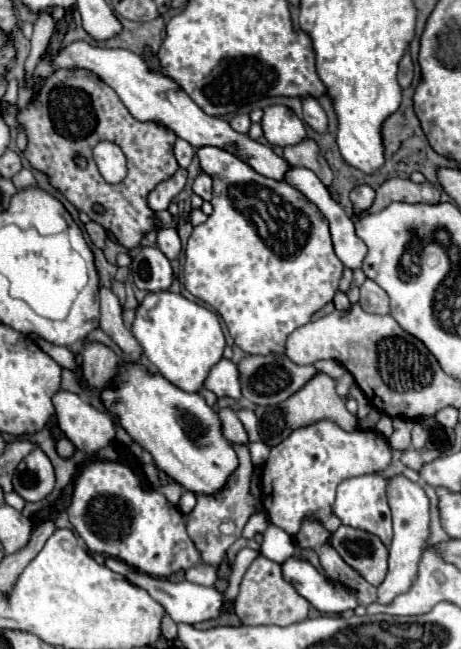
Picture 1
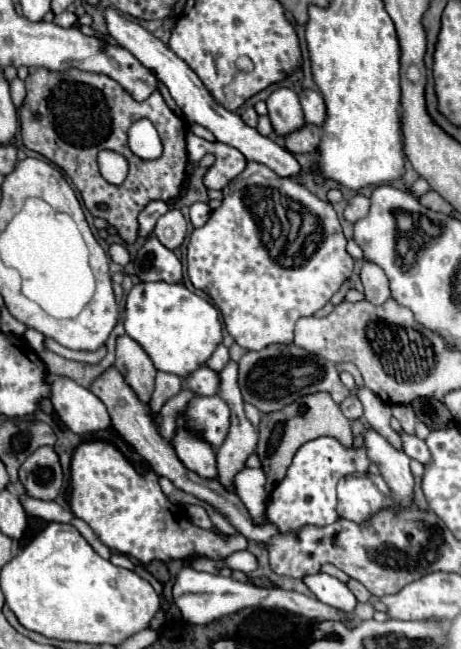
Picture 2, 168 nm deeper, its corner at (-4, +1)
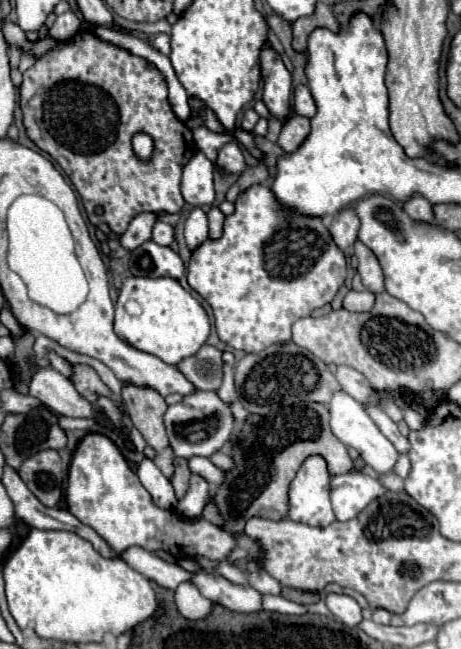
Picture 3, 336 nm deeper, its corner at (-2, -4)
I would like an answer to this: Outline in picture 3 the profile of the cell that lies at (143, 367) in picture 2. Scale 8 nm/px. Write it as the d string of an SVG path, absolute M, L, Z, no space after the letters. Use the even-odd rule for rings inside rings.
M123 384L121 396L127 404L127 414L133 426L143 434L147 444L159 452L159 456L155 458L157 468L169 478L173 474L173 452L169 448L163 424L163 414L167 410L163 396L149 386L135 384Z

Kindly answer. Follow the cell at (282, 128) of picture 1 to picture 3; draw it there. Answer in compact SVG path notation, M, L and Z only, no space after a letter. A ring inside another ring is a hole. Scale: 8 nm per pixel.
M267 44L261 52L261 70L263 70L263 102L269 108L271 116L279 120L287 120L291 110L291 74L283 66L279 54Z

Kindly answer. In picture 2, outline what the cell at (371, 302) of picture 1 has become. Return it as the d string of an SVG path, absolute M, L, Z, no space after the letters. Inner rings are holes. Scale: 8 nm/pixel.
M363 261L363 269L361 269L361 283L365 287L365 299L373 305L383 305L391 293L389 293L389 279L385 275L385 271L371 263L371 261Z

